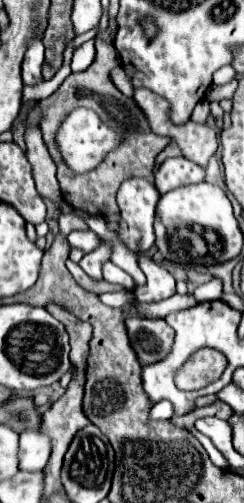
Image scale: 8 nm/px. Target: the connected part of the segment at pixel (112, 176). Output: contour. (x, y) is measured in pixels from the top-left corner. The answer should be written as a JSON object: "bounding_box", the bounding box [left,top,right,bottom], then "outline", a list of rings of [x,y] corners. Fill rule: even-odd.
{"bounding_box":[38,38,170,216],"outline":[[[96,38],[96,58],[94,58],[94,62],[84,72],[70,74],[52,96],[38,102],[40,110],[42,110],[40,130],[42,130],[42,136],[44,136],[44,144],[48,146],[48,152],[58,166],[58,182],[60,182],[60,188],[62,188],[62,198],[68,204],[72,204],[72,208],[82,210],[90,216],[98,216],[98,214],[108,216],[108,214],[118,212],[116,192],[126,178],[146,178],[148,182],[152,182],[154,180],[154,174],[152,174],[154,158],[170,142],[170,138],[166,138],[166,136],[156,136],[148,128],[148,120],[144,120],[144,114],[140,112],[136,102],[132,98],[126,98],[124,94],[120,94],[120,90],[112,84],[108,72],[114,66],[118,66],[116,58],[118,58],[116,48],[110,42],[104,42],[104,40]],[[78,106],[94,110],[106,124],[110,124],[114,130],[118,130],[120,136],[124,138],[122,144],[116,150],[108,152],[108,156],[104,158],[104,162],[98,168],[94,168],[92,172],[86,172],[86,174],[74,174],[72,170],[68,170],[68,166],[60,160],[60,154],[58,154],[56,142],[54,142],[54,134],[56,134],[60,122],[64,120],[64,116]]]}

